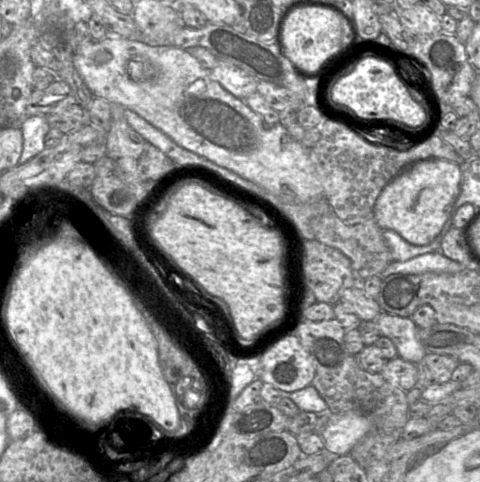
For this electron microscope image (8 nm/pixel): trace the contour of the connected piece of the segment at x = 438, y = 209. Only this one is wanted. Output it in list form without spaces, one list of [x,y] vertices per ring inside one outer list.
[[[444,159],[419,161],[404,169],[381,192],[376,202],[376,222],[383,230],[394,230],[412,245],[430,244],[442,231],[457,200],[462,185],[459,164]]]

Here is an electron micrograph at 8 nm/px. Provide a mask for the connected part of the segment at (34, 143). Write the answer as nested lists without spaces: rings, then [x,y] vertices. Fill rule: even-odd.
[[[30,116],[18,124],[23,134],[23,150],[18,164],[24,164],[31,158],[42,152],[44,138],[50,126],[46,116]]]

